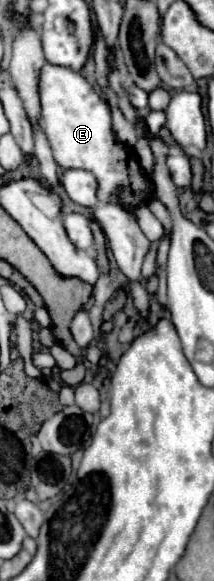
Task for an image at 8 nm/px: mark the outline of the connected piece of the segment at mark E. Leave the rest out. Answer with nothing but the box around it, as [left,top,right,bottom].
[39,62,151,210]

